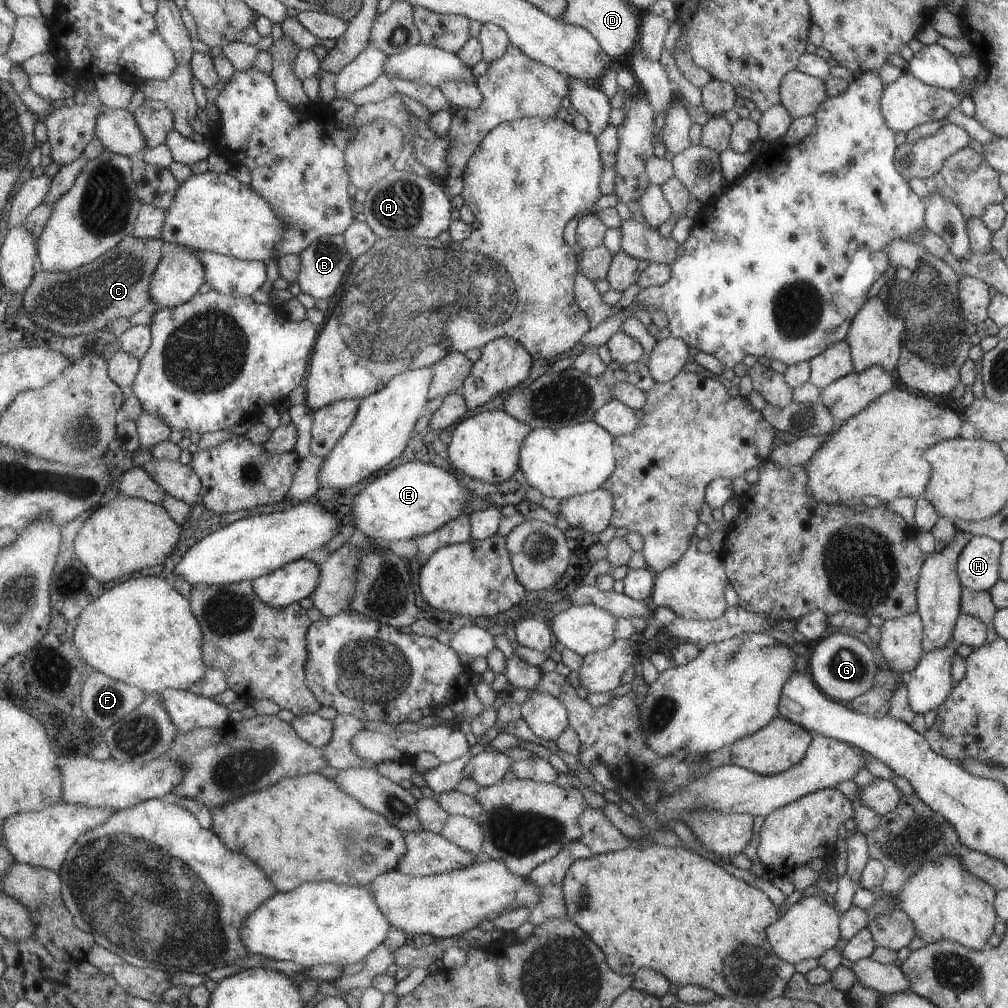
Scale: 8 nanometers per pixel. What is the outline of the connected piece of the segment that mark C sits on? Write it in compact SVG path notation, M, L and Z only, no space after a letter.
M134 234L126 236L117 246L111 248L90 263L67 272L49 272L39 268L34 276L32 286L25 294L25 312L43 328L61 336L89 335L99 330L109 329L109 324L117 319L131 318L139 310L148 310L152 306L150 288L155 271L168 251L169 246L163 239L144 239Z

